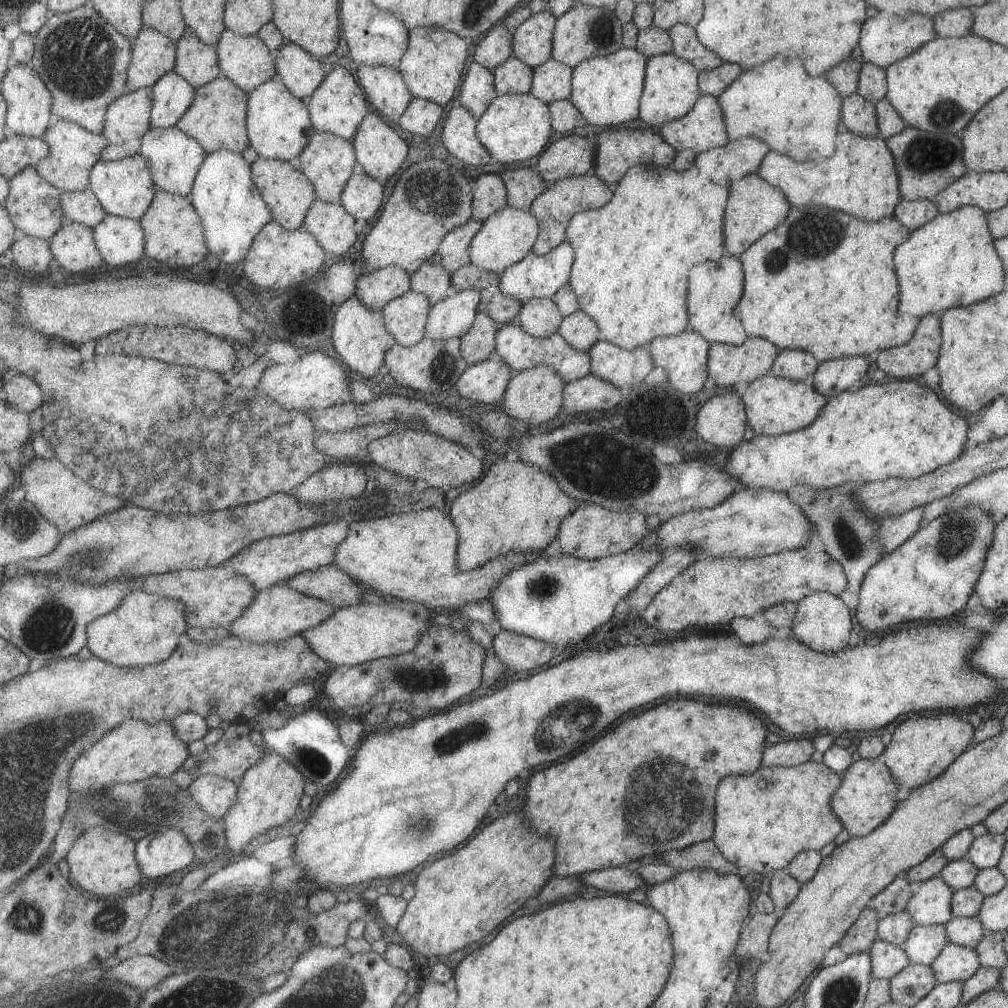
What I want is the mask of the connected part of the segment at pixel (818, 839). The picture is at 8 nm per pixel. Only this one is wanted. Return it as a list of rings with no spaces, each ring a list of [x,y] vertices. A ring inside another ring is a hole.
[[[812,759],[795,766],[760,766],[752,775],[724,776],[715,791],[714,832],[711,839],[729,864],[745,872],[764,874],[769,870],[785,868],[798,852],[819,851],[843,829],[830,807],[831,795],[841,780],[840,773]]]

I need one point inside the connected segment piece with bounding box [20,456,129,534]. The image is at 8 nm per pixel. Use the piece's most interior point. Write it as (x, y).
(64, 498)

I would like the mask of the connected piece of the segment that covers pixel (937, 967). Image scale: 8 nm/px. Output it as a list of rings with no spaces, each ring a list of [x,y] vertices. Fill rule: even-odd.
[[[947,943],[937,958],[929,965],[937,983],[959,981],[971,978],[979,964],[979,956],[975,949]]]

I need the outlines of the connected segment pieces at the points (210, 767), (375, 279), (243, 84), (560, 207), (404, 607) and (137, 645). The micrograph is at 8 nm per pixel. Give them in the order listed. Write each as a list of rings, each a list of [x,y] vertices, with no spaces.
[[[231,724],[214,745],[207,746],[201,754],[193,754],[182,768],[195,779],[204,775],[216,775],[225,779],[241,778],[243,780],[246,772],[265,757],[267,749],[262,745],[255,746],[251,742],[249,738],[251,730],[250,724]]]
[[[395,265],[364,274],[357,282],[357,296],[375,312],[383,311],[389,302],[411,290],[412,274]]]
[[[227,29],[222,34],[217,49],[223,76],[231,78],[239,88],[243,88],[249,95],[262,84],[279,77],[275,53],[258,34],[243,36]]]
[[[593,172],[581,177],[568,177],[550,184],[548,190],[535,200],[532,214],[538,218],[541,235],[534,252],[545,255],[563,245],[567,239],[567,230],[571,220],[578,214],[606,206],[613,197],[613,189],[603,183]]]
[[[397,599],[394,603],[362,603],[341,607],[323,625],[307,630],[302,636],[320,658],[335,667],[356,666],[382,657],[393,657],[415,650],[424,633],[433,625],[432,617],[439,612],[426,605]]]
[[[133,591],[114,612],[91,622],[88,649],[92,656],[126,668],[166,662],[178,650],[183,634],[188,633],[186,613],[187,606],[178,599]]]

